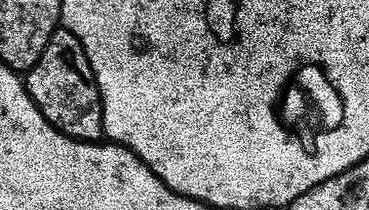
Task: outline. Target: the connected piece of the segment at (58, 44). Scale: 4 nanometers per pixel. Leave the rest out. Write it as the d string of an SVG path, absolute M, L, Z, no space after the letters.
M61 26L55 28L48 38L48 46L36 58L34 65L24 76L26 93L36 102L40 114L56 130L68 134L77 140L103 139L102 135L102 99L96 86L96 78L92 74L92 66L88 62L88 54L84 54L84 46L80 46L80 38Z

